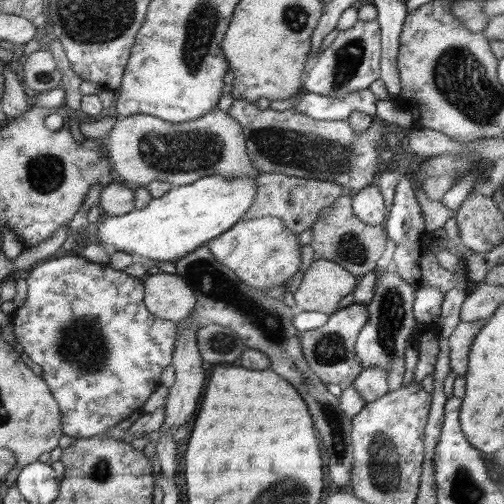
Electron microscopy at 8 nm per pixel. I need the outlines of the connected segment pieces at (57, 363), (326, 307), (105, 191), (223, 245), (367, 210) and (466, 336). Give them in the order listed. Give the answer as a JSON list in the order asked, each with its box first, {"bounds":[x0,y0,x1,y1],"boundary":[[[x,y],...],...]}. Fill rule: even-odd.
[{"bounds":[11,253,178,439],"boundary":[[[58,253],[52,258],[38,262],[23,276],[28,282],[28,298],[26,298],[24,305],[21,308],[17,308],[11,316],[16,343],[22,346],[24,352],[28,354],[28,358],[34,364],[38,364],[42,368],[42,372],[44,372],[42,378],[48,385],[62,415],[61,429],[63,434],[68,434],[68,436],[75,439],[102,436],[107,429],[128,419],[135,411],[142,411],[143,405],[149,399],[150,394],[161,386],[160,374],[162,374],[162,370],[172,362],[178,326],[175,322],[156,317],[145,308],[143,304],[145,294],[143,282],[125,274],[123,271],[109,268],[108,264],[92,263],[87,259],[84,260],[82,256],[66,256],[66,253]]]},{"bounds":[294,260,358,316],"boundary":[[[314,260],[309,270],[304,274],[298,290],[294,292],[296,311],[303,312],[324,312],[329,316],[338,309],[339,302],[351,294],[356,288],[358,278],[342,269],[336,262],[330,260]]]},{"bounds":[98,179,134,216],"boundary":[[[115,179],[102,189],[98,205],[105,216],[120,216],[134,209],[134,200],[133,187]]]},{"bounds":[205,217,302,290],"boundary":[[[276,217],[244,218],[220,237],[212,238],[205,245],[223,266],[230,268],[249,286],[270,290],[287,282],[302,264],[298,235],[287,230]]]},{"bounds":[350,183,389,225],"boundary":[[[377,183],[370,184],[357,193],[353,192],[350,197],[352,210],[362,222],[382,225],[384,220],[388,220],[389,214],[386,212],[384,198]]]},{"bounds":[448,319,487,377],"boundary":[[[487,319],[472,322],[460,321],[452,336],[448,338],[450,347],[450,368],[456,377],[466,376],[468,370],[468,355],[478,332],[486,324]]]}]

